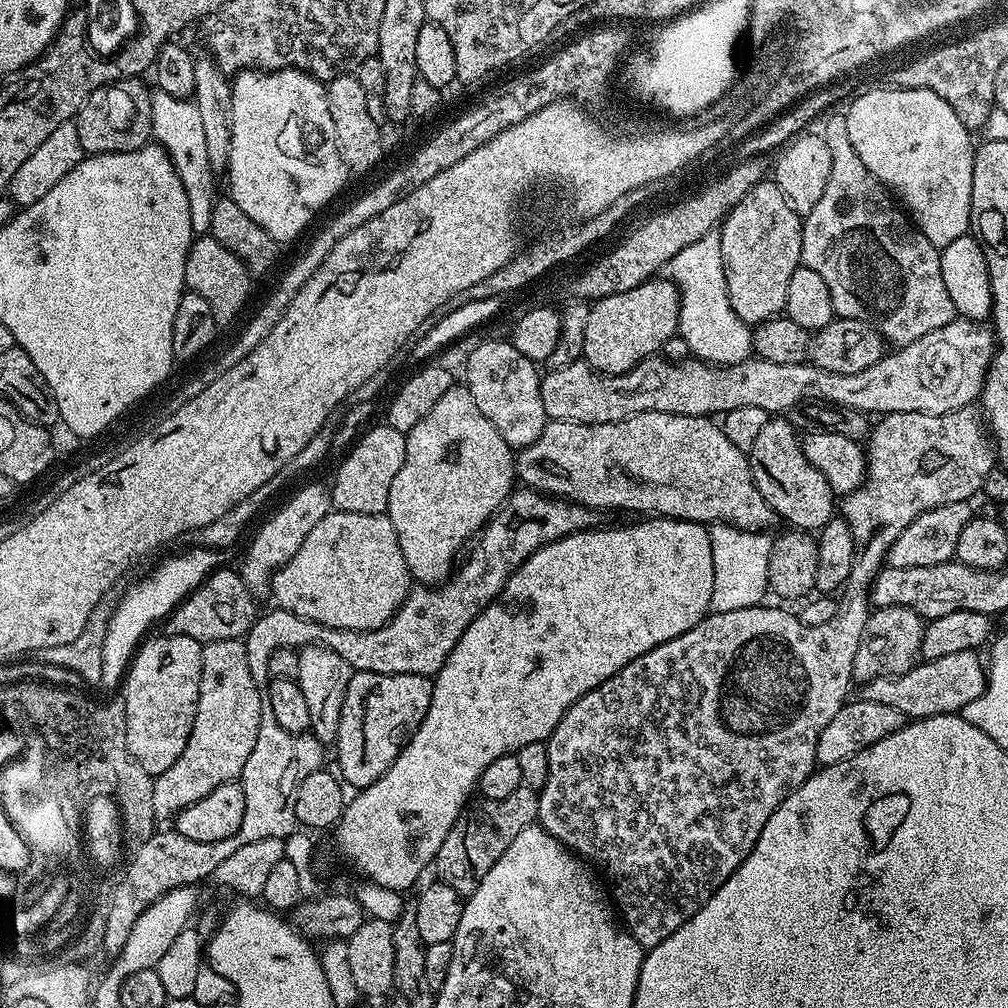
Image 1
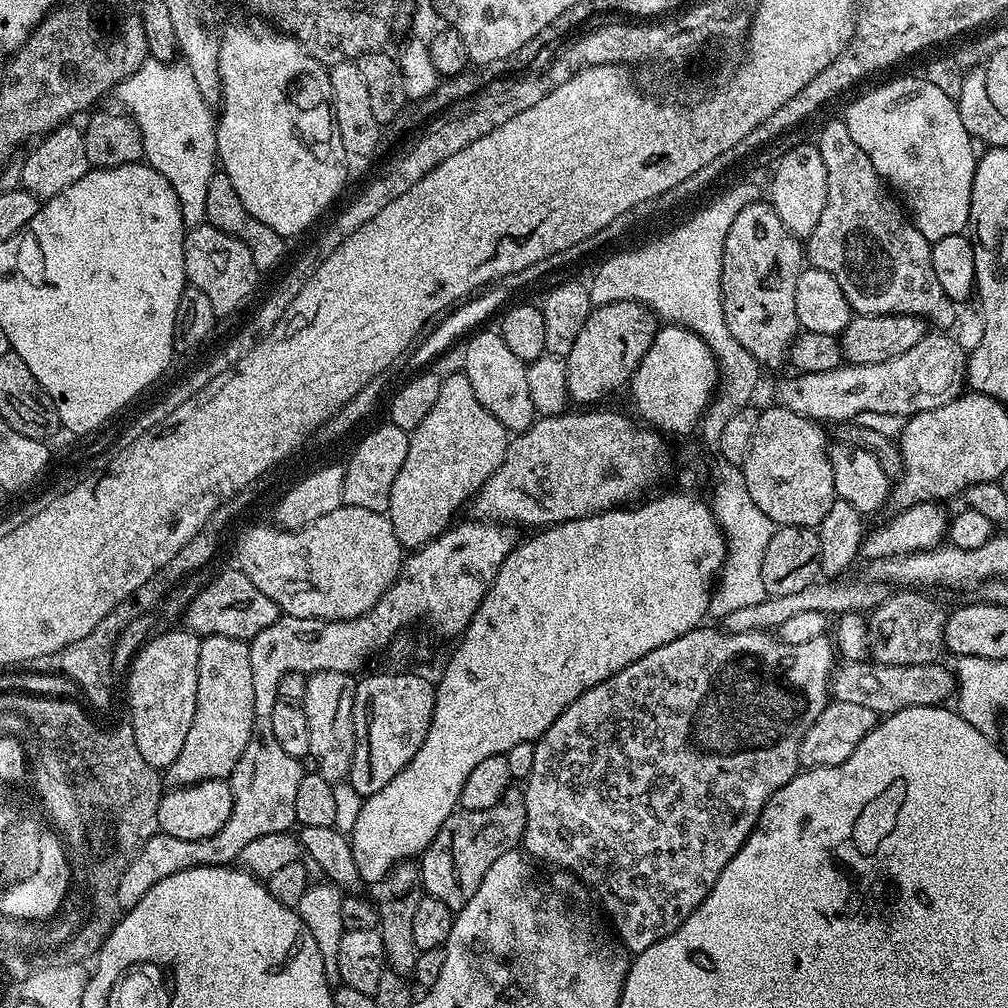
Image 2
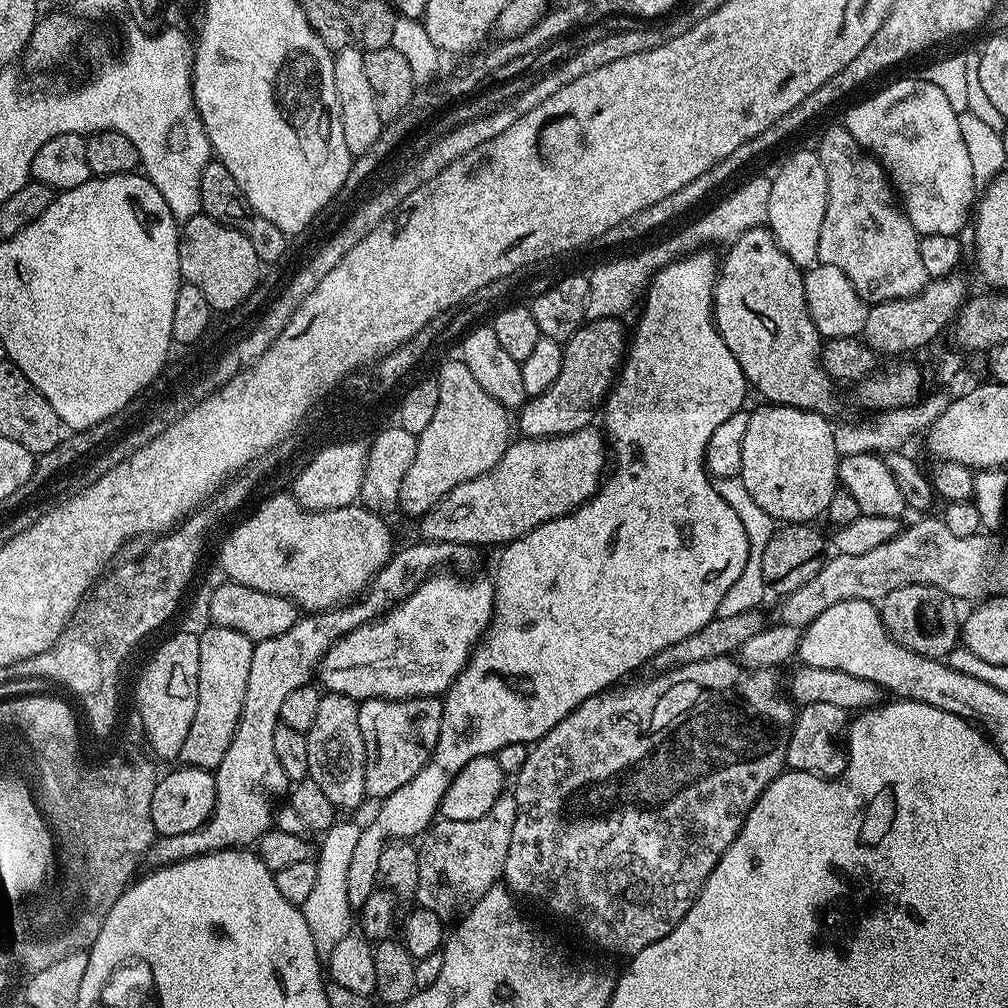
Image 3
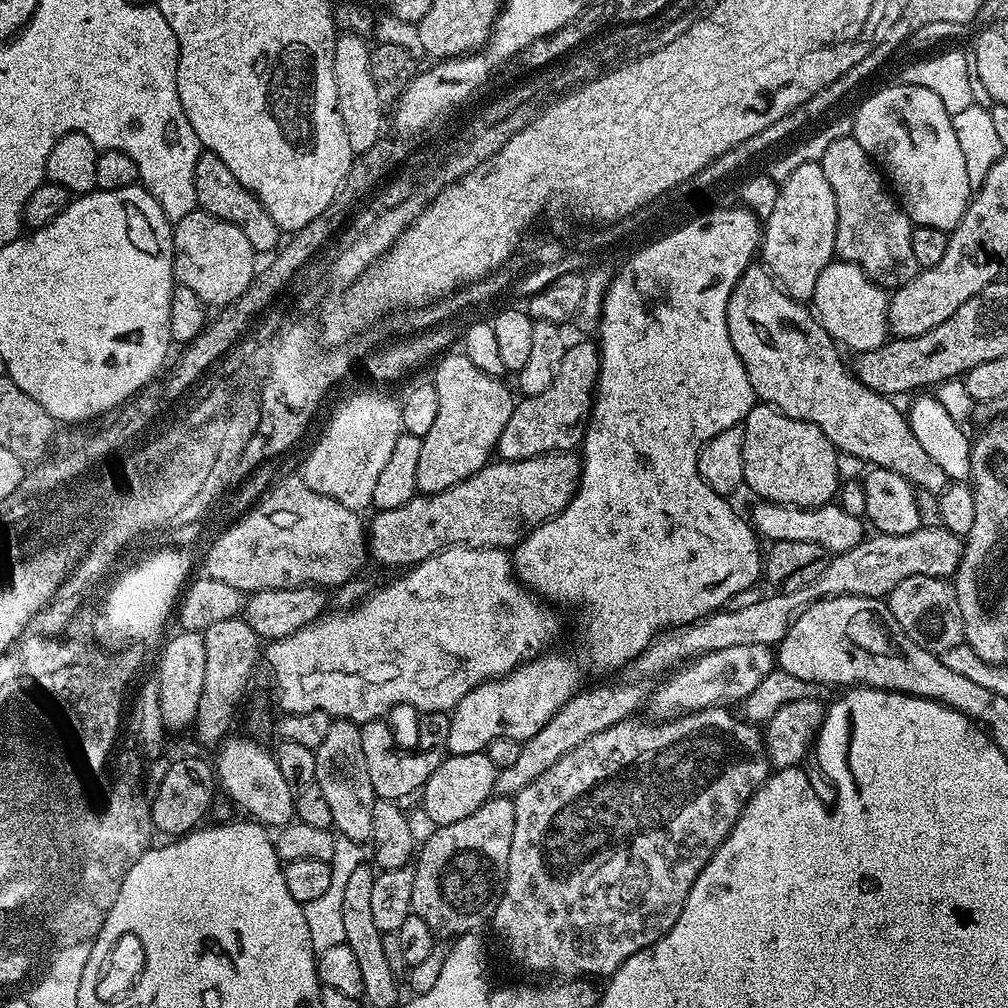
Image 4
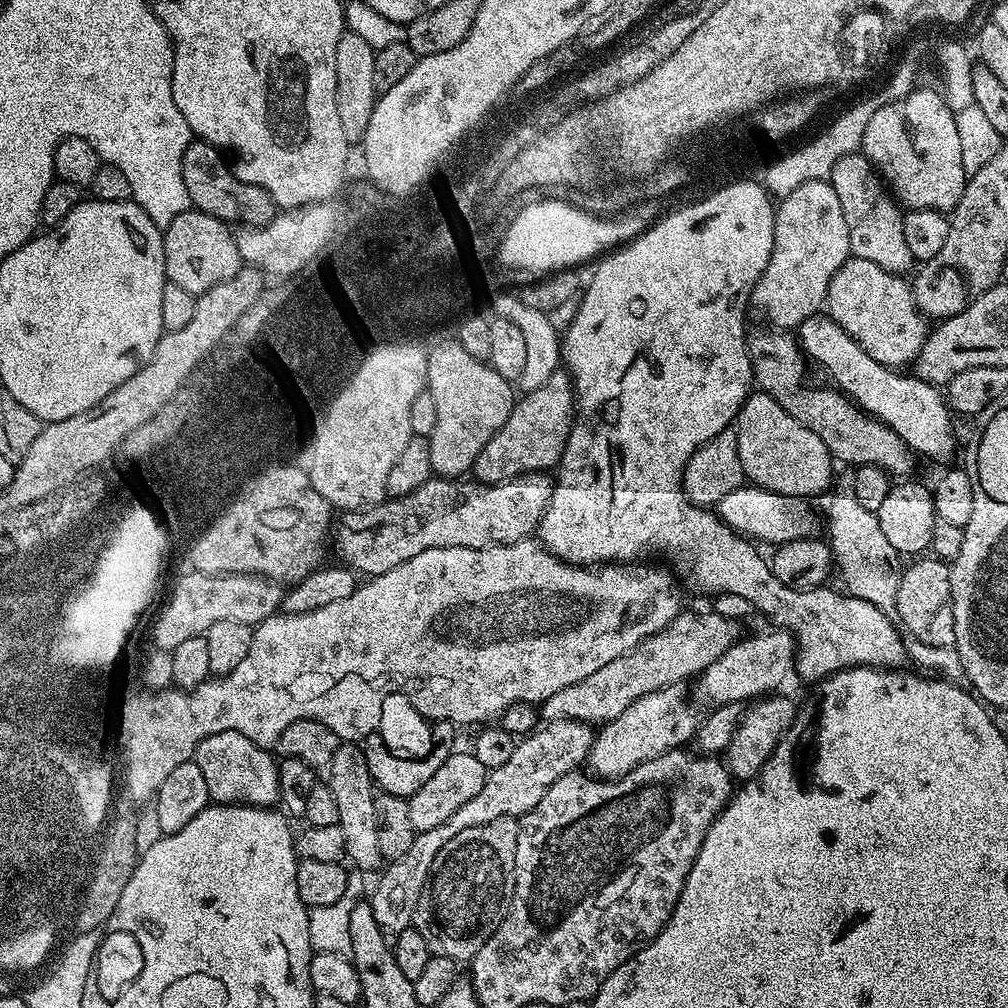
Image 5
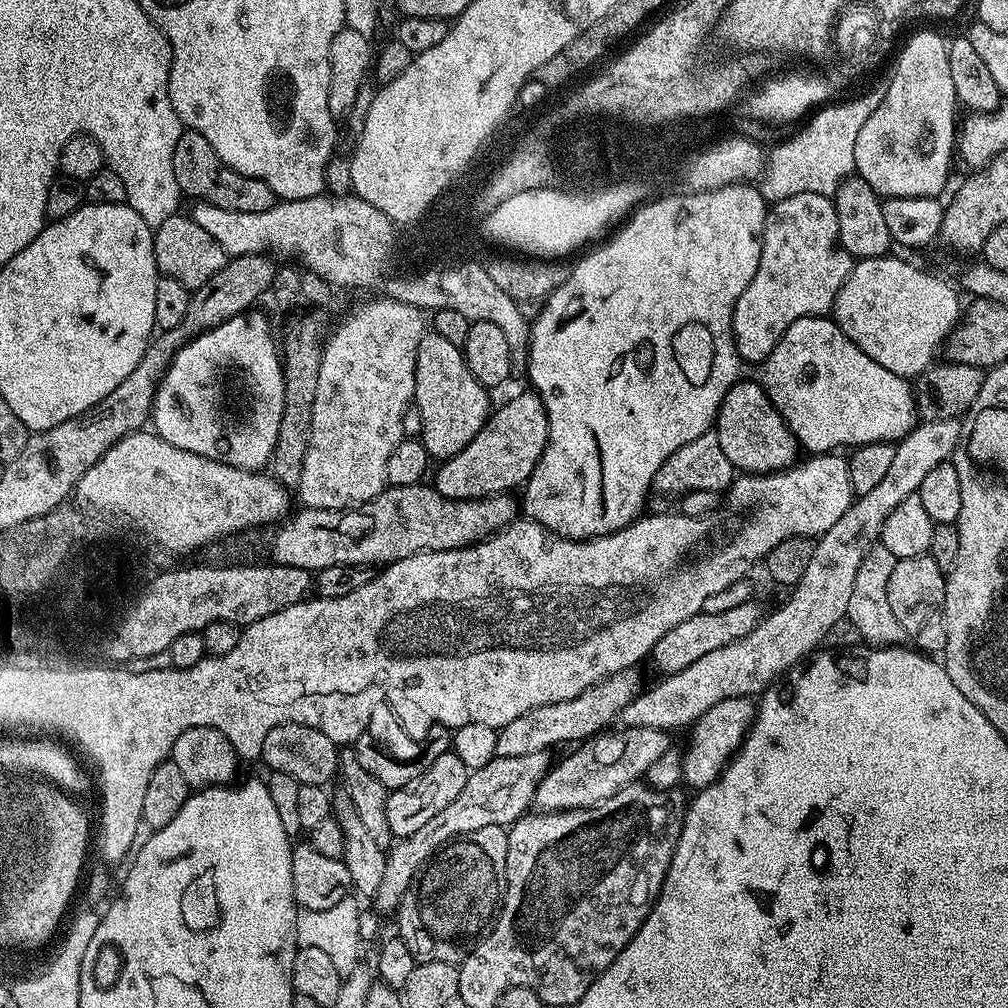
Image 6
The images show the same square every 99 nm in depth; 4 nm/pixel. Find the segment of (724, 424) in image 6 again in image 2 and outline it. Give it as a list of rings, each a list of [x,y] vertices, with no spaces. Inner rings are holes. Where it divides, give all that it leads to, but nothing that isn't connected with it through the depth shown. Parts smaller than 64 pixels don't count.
[[[783,406],[763,409],[757,418],[757,425],[750,440],[748,453],[742,465],[746,478],[746,490],[750,498],[754,498],[754,506],[762,510],[777,526],[798,526],[799,528],[819,529],[822,518],[834,506],[837,494],[834,490],[834,470],[830,466],[828,449],[829,433],[824,433],[819,423],[802,414],[794,414],[794,410],[786,410]]]

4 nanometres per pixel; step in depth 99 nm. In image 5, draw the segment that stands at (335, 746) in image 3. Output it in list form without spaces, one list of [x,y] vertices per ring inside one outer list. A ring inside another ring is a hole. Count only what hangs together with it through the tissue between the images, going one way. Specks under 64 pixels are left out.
[[[352,742],[341,743],[340,748],[334,750],[334,756],[330,758],[326,775],[328,789],[334,794],[334,803],[338,806],[338,827],[340,837],[344,839],[347,859],[352,859],[360,868],[379,869],[382,857],[378,850],[378,822],[374,814],[376,792],[372,775],[366,766],[363,747]]]

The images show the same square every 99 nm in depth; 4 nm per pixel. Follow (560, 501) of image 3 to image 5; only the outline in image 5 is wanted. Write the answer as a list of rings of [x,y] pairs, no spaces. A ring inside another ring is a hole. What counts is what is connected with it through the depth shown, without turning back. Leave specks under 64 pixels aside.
[[[527,472],[524,476],[516,476],[513,480],[507,480],[501,484],[481,484],[479,482],[471,482],[472,484],[463,484],[465,481],[460,478],[433,478],[427,480],[422,486],[418,486],[418,490],[414,490],[405,496],[385,499],[383,504],[376,504],[373,508],[362,508],[359,510],[348,510],[343,513],[344,516],[335,521],[334,531],[331,533],[331,543],[336,543],[336,552],[341,556],[343,563],[347,567],[355,570],[357,573],[363,574],[365,577],[371,578],[378,574],[386,574],[386,570],[394,570],[394,566],[402,566],[402,562],[410,562],[410,558],[414,558],[414,554],[422,554],[422,550],[434,550],[435,548],[489,548],[495,544],[513,544],[519,540],[527,540],[540,527],[540,520],[546,514],[546,510],[550,506],[550,498],[554,487],[554,480],[551,475],[542,472]]]

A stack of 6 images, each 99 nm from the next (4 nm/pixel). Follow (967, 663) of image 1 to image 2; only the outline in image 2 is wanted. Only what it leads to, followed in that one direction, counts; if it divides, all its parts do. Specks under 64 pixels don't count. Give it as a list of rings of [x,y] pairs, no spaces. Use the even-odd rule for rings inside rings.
[[[844,660],[837,663],[832,670],[830,681],[830,696],[838,702],[855,702],[857,706],[867,706],[878,714],[891,714],[903,708],[914,706],[940,706],[945,703],[948,695],[955,693],[958,681],[951,667],[943,668],[943,663],[934,664],[878,664],[864,660]]]

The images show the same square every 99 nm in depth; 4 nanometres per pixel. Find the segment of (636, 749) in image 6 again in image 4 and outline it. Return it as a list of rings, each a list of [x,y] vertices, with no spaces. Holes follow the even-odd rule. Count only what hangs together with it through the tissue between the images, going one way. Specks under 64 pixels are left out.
[[[768,645],[728,646],[723,650],[710,651],[695,657],[673,671],[657,689],[649,693],[646,709],[653,719],[663,722],[676,719],[689,712],[741,703],[758,684],[776,668],[776,654]]]

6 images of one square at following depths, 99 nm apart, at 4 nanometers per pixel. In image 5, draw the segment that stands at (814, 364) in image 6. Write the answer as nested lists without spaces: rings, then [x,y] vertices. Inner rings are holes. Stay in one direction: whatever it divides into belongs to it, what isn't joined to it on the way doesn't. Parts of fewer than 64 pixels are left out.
[[[826,314],[804,319],[796,330],[796,336],[801,351],[830,372],[837,389],[869,416],[890,426],[913,453],[934,460],[951,456],[956,444],[951,420],[953,417],[943,393],[935,385],[912,374],[904,376],[901,371],[876,362]]]

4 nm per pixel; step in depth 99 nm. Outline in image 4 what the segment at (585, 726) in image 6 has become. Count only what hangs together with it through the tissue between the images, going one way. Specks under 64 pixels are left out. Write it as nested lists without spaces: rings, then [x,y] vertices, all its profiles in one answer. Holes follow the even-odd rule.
[[[919,528],[910,534],[898,534],[897,536],[885,536],[883,534],[869,535],[861,544],[854,546],[854,550],[837,552],[829,559],[825,568],[814,577],[807,581],[803,586],[796,586],[793,592],[784,592],[781,596],[761,595],[754,606],[742,606],[742,610],[734,610],[729,607],[727,610],[714,612],[710,616],[698,620],[694,624],[683,624],[680,628],[669,628],[667,632],[661,632],[653,640],[651,646],[647,648],[634,661],[634,668],[637,668],[639,675],[644,678],[652,677],[658,672],[667,673],[675,666],[683,665],[685,662],[695,657],[706,655],[710,651],[723,650],[728,646],[739,645],[768,645],[776,646],[787,637],[792,623],[797,616],[808,608],[816,600],[825,600],[831,596],[874,596],[877,598],[887,597],[889,592],[902,582],[902,578],[911,576],[943,576],[945,578],[955,577],[956,567],[960,565],[960,553],[962,551],[961,537],[955,536],[950,530],[941,528]]]

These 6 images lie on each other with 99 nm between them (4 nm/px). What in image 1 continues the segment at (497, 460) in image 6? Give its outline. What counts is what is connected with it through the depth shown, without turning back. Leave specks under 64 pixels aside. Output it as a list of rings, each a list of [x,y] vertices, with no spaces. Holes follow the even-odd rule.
[[[653,278],[634,286],[630,290],[622,290],[610,294],[606,298],[595,301],[588,309],[586,318],[586,342],[583,359],[593,372],[608,378],[624,375],[643,360],[655,357],[656,352],[665,347],[668,341],[677,335],[679,326],[680,289],[668,278]]]

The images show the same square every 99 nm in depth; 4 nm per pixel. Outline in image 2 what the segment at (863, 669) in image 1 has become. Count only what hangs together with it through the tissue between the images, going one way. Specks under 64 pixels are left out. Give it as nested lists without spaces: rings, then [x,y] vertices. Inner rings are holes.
[[[920,590],[893,591],[867,617],[868,650],[878,664],[934,664],[945,651],[944,627],[948,612]]]

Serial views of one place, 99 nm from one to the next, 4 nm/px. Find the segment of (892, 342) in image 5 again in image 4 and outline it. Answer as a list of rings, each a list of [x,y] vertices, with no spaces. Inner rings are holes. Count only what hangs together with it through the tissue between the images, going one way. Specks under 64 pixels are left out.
[[[836,258],[826,266],[826,270],[822,270],[822,274],[818,274],[810,304],[817,320],[837,345],[848,347],[852,354],[859,354],[881,348],[889,339],[889,299],[889,293],[875,284],[858,265]]]

